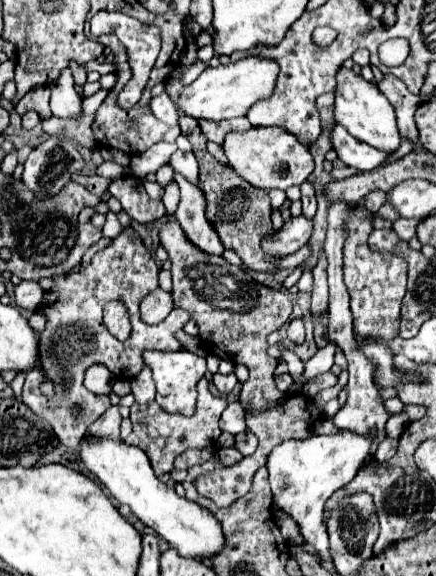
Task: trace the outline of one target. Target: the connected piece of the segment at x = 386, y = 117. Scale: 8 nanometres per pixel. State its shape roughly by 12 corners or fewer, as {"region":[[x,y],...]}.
{"region":[[338,68],[334,120],[386,152],[400,144],[394,108],[374,82]]}

